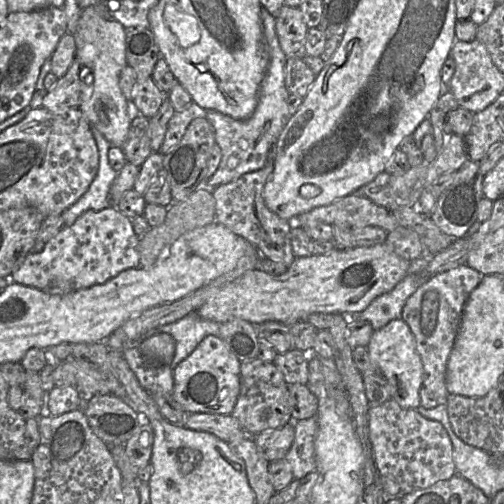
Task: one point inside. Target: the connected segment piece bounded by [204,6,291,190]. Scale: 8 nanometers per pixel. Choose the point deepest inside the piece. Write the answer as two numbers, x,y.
245,144

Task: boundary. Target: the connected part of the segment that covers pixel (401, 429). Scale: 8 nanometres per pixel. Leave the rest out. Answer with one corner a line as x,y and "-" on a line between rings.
390,399
381,405
370,405
368,425
375,462
381,478
395,480
402,495
426,489
456,474
453,448
441,423
428,420
416,409
402,408

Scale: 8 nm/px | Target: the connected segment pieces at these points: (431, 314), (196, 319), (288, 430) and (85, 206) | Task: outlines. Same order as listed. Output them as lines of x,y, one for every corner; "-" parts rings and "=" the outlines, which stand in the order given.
460,265
426,279
407,299
401,319
409,326
423,365
422,387
439,405
446,404
449,395
446,388
446,368
452,351
461,315
470,293
482,280
482,275
=
197,310
178,321
153,328
143,336
145,339
159,333
168,333
174,338
176,349
170,364
172,370
189,356
206,336
219,336
220,323
202,318
198,315
=
294,422
281,428
266,430
253,437
255,444
269,462
283,460
295,438
=
94,128
93,134
99,152
98,172
87,192
62,214
65,226
71,226
86,211
101,211
112,205
110,189
118,174
108,160
108,151
112,145

